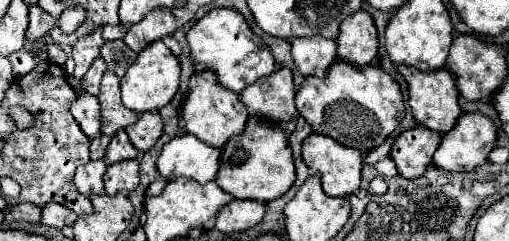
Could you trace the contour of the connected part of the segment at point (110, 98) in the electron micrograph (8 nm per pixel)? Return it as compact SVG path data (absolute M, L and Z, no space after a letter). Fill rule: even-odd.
M104 72L102 82L100 82L100 122L102 122L102 132L108 136L114 136L116 130L126 128L136 122L136 112L130 108L124 108L120 100L120 80L112 72Z

